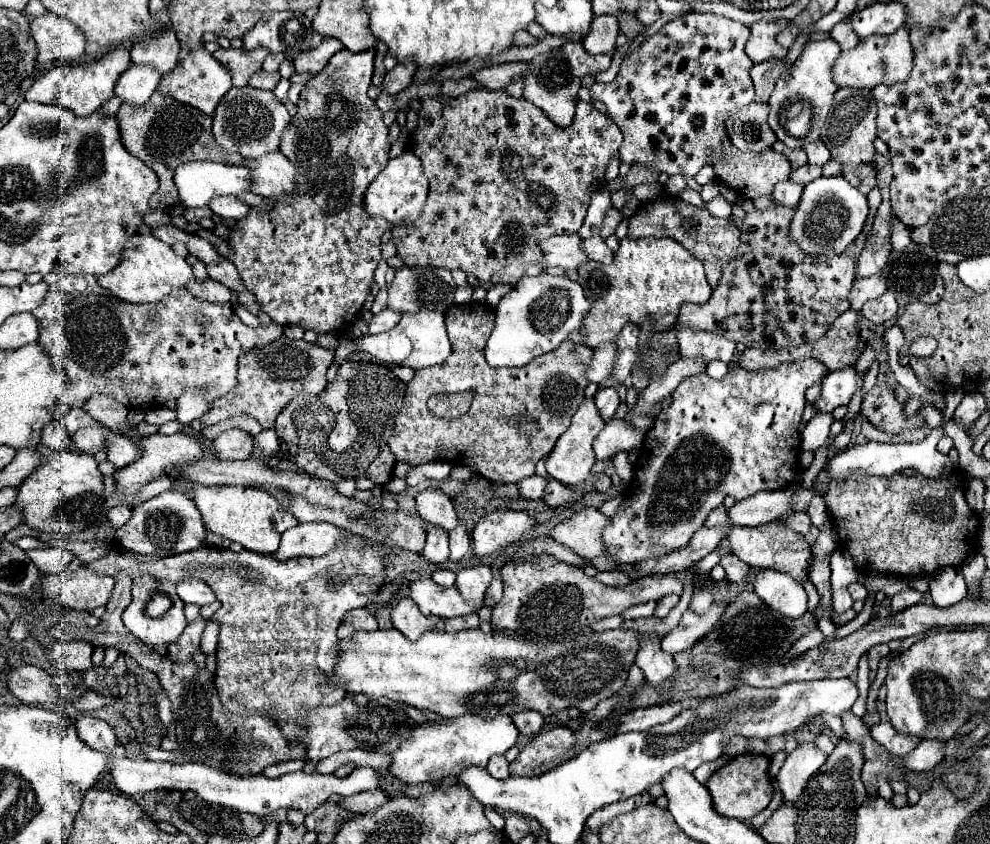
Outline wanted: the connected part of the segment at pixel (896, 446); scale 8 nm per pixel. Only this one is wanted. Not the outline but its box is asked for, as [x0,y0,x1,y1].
[827,388,963,479]

